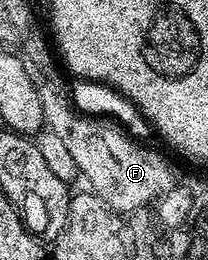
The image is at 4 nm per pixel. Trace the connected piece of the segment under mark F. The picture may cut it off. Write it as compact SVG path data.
M30 70L36 92L40 96L43 123L60 136L61 142L72 152L81 177L86 178L91 191L110 208L121 214L129 214L148 204L153 205L174 185L172 172L165 160L146 144L135 140L125 129L103 120L87 117L75 109L71 95L58 83L57 77L49 78L44 72Z

